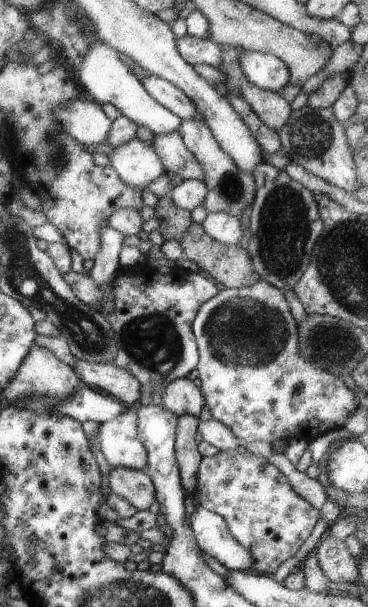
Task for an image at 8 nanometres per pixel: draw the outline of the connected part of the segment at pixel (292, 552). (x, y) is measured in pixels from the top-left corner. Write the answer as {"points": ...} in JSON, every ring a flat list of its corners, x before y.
{"points":[[218,451,212,457,202,457,197,472,196,498,200,506,219,514,226,521,232,536,250,551,252,571,271,575,288,558,294,558,300,546,312,534,319,512,312,504,300,497,289,484,286,476,262,455,251,452]]}

